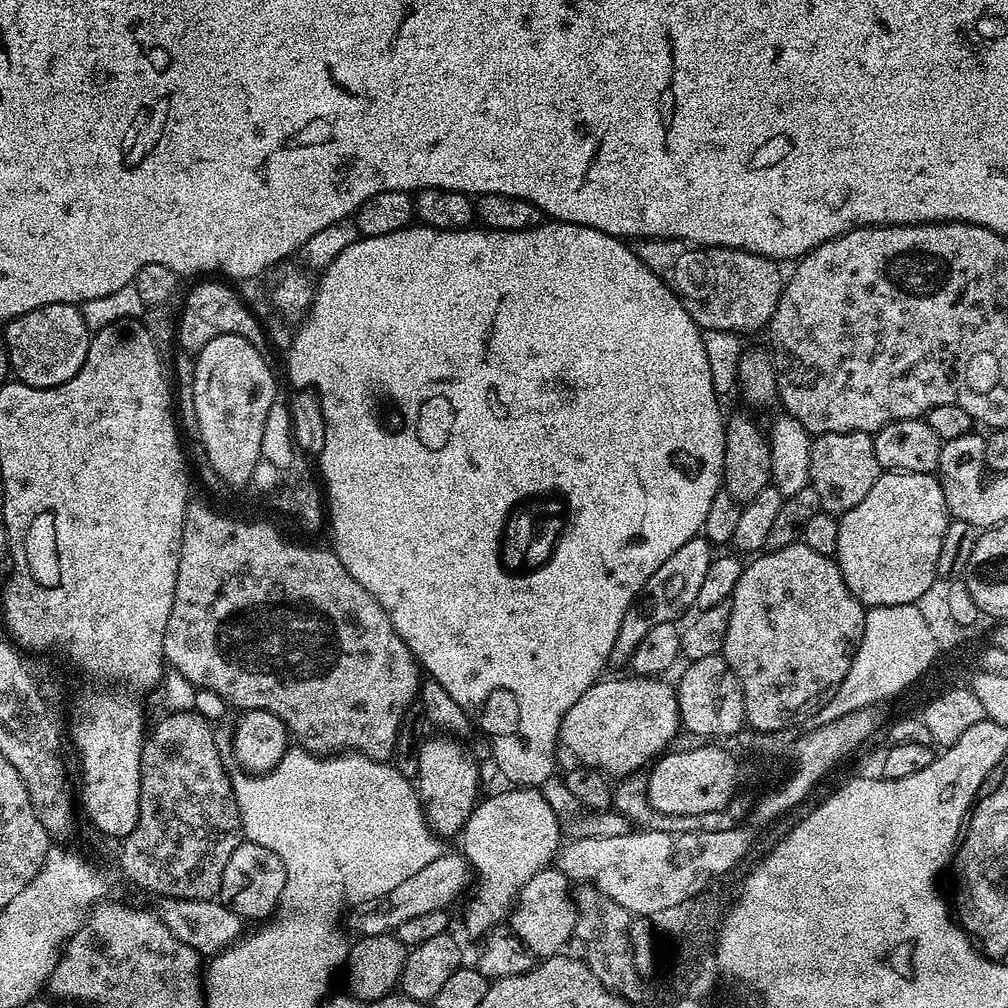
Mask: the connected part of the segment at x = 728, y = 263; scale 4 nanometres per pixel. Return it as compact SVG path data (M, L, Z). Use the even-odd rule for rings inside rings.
M688 246L671 266L663 281L702 330L744 334L767 329L786 283L777 261L740 248Z

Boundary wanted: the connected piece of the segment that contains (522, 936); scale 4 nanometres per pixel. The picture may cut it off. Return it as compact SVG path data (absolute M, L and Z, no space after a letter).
M549 866L534 874L534 878L530 878L530 882L526 882L514 897L510 908L510 932L533 957L543 958L563 953L564 943L573 939L576 931L576 905L570 888L568 892L568 885L569 878L555 866Z

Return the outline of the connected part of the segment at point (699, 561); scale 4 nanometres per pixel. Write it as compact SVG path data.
M702 536L690 539L686 545L680 546L670 558L650 574L650 578L642 586L636 603L622 618L622 626L618 626L618 638L614 638L614 646L610 650L608 664L611 667L620 668L627 665L632 656L638 650L642 638L650 634L654 626L658 626L667 620L675 621L679 612L684 612L695 605L698 598L698 590L702 581L706 579L706 571L712 561L711 545Z

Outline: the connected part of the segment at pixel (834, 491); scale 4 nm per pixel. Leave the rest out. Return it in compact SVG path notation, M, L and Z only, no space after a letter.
M827 432L812 440L808 479L810 487L818 490L820 507L833 514L849 512L878 482L882 469L874 452L874 439L867 432Z

